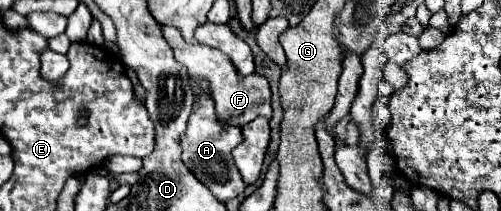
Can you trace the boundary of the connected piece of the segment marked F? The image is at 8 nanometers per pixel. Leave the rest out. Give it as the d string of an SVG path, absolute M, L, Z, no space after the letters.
M159 25L159 27L161 27L161 33L165 35L165 41L169 43L169 47L173 47L173 55L175 55L177 63L181 63L187 69L189 83L191 83L193 95L195 95L193 109L197 107L197 95L199 95L197 81L205 79L209 83L209 95L215 103L215 111L217 111L217 117L221 119L221 123L245 125L259 115L271 117L271 89L269 89L269 83L265 77L261 77L261 75L241 77L241 75L237 75L235 67L221 51L207 47L207 45L199 45L199 43L185 43L185 39L181 37L181 33L175 27L169 27L169 25Z

